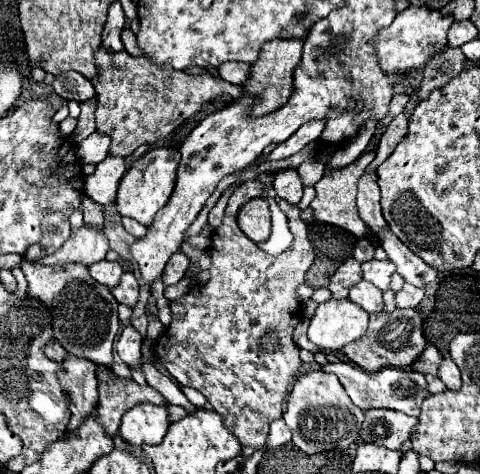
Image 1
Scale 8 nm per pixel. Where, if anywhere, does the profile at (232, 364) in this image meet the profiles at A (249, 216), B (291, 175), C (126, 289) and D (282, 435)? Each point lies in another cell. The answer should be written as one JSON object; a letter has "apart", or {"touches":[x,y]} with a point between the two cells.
{"A":{"touches":[244,231]},"B":{"touches":[282,197]},"C":"apart","D":{"touches":[268,430]}}

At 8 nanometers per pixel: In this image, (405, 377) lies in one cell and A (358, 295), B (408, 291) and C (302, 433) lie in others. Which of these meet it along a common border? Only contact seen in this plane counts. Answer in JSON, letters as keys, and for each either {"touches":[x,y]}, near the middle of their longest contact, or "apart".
{"A":"apart","B":"apart","C":{"touches":[344,388]}}

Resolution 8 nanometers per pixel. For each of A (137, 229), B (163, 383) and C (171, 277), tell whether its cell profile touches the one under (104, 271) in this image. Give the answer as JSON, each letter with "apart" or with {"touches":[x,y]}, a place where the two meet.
{"A":"apart","B":"apart","C":"apart"}

